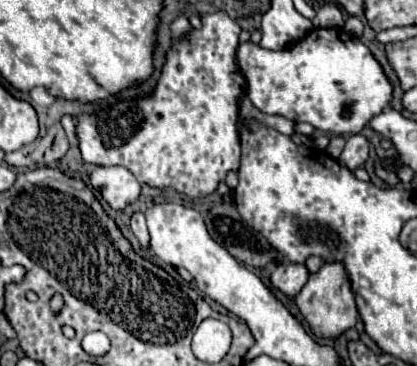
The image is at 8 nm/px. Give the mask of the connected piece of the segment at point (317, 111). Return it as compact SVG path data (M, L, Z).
M313 29L299 43L283 51L267 51L253 43L243 43L237 51L237 65L247 79L247 95L255 107L267 115L283 115L289 121L305 121L317 131L331 135L355 135L369 119L389 107L393 99L393 85L383 67L373 57L371 49L355 35L339 29Z

